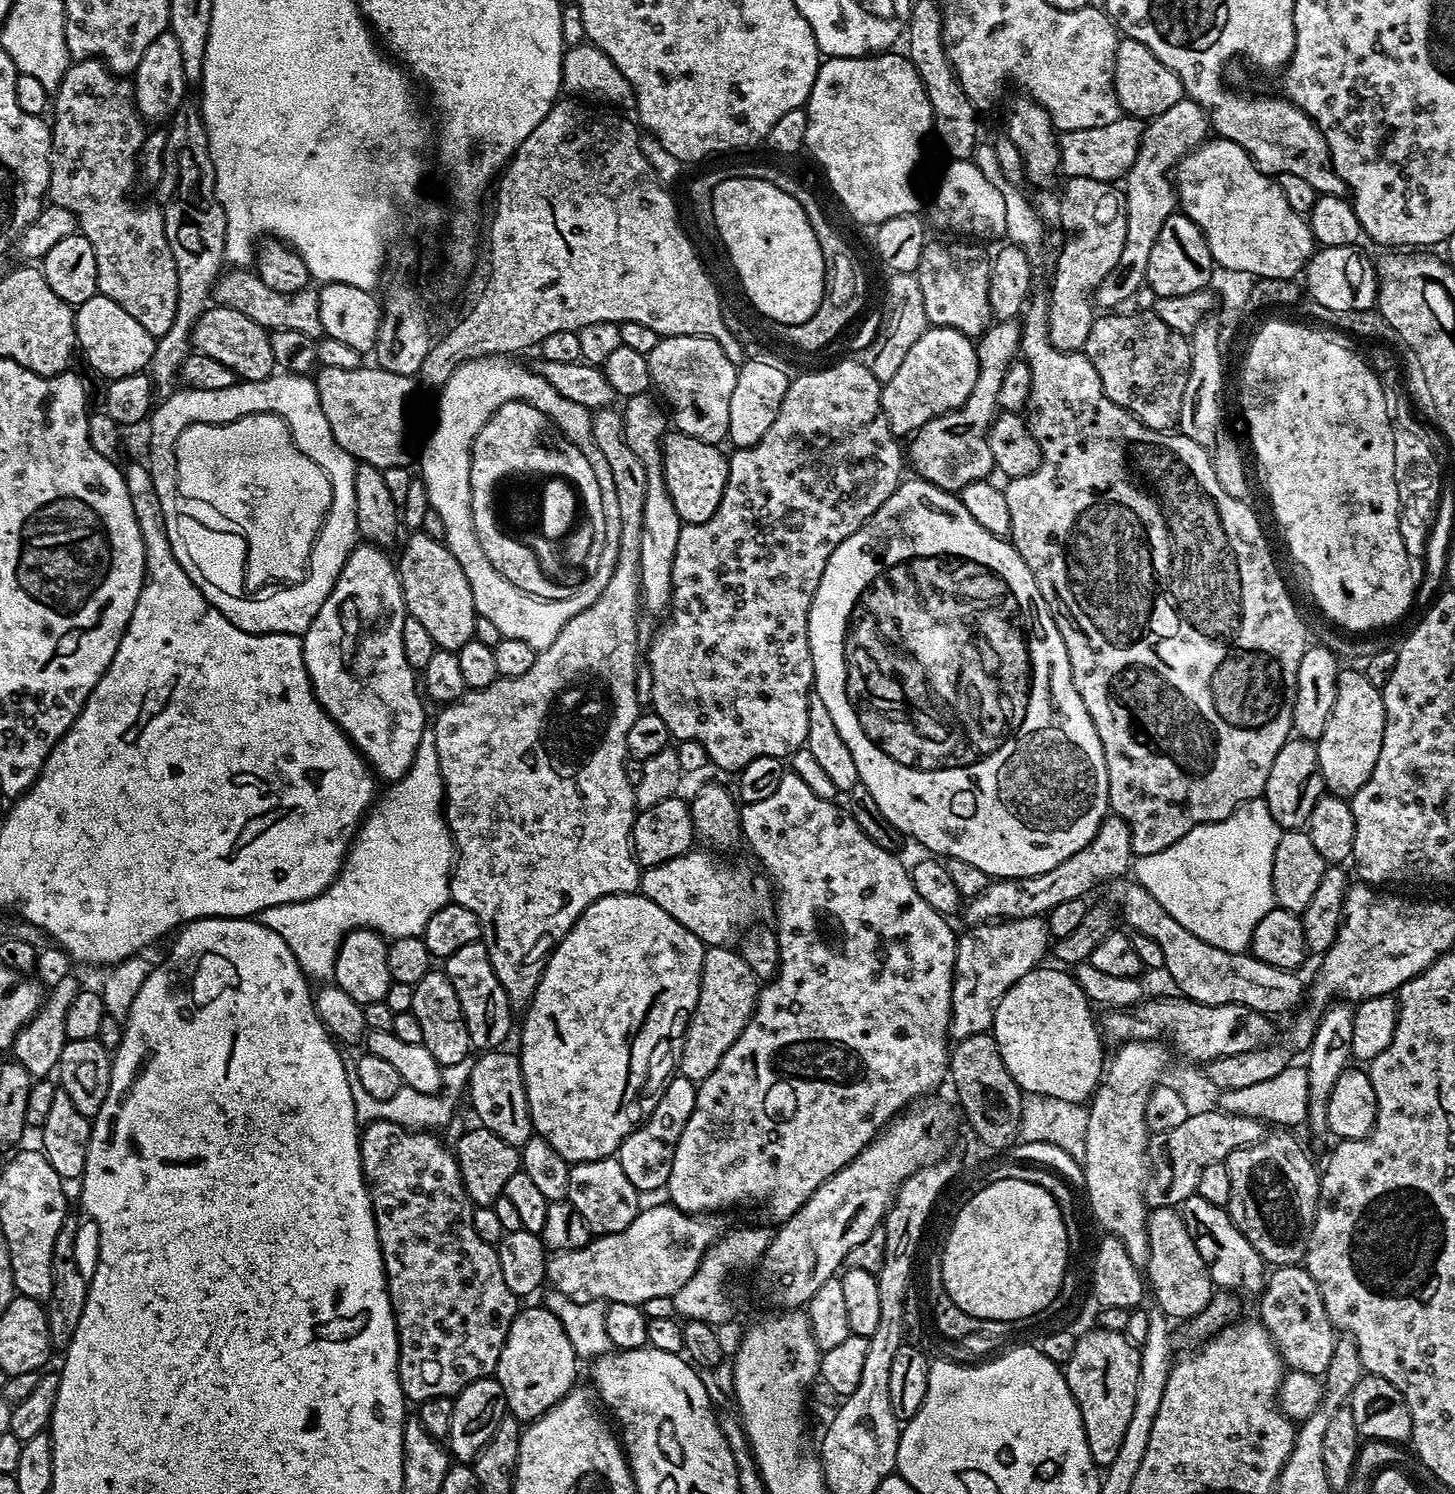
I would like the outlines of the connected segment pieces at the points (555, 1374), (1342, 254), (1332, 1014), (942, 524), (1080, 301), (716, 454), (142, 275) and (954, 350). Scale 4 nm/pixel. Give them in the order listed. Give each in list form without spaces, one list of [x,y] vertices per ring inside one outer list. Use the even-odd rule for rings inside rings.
[[[543,1306],[521,1307],[510,1326],[494,1373],[494,1379],[499,1382],[504,1391],[504,1397],[508,1403],[507,1411],[514,1419],[521,1422],[531,1422],[537,1420],[542,1414],[546,1414],[546,1410],[553,1408],[577,1383],[576,1363],[578,1363],[578,1357],[574,1346],[570,1346],[570,1338],[566,1338],[562,1324],[558,1322],[556,1315]]]
[[[1356,246],[1317,247],[1302,273],[1302,281],[1304,280],[1305,286],[1308,287],[1307,295],[1319,305],[1326,306],[1327,310],[1366,311],[1371,309],[1376,302],[1376,266],[1373,257],[1368,257],[1366,253],[1359,252],[1360,250]]]
[[[1333,1002],[1321,1011],[1316,1021],[1316,1033],[1306,1049],[1308,1069],[1308,1118],[1306,1129],[1314,1139],[1320,1140],[1329,1135],[1328,1099],[1334,1094],[1334,1082],[1353,1059],[1352,1039],[1354,1038],[1354,1008],[1348,1002]]]
[[[905,479],[899,484],[894,490],[894,494],[890,494],[890,498],[886,498],[886,502],[882,502],[882,506],[878,506],[874,515],[857,532],[850,534],[850,538],[843,540],[838,546],[838,550],[834,550],[834,554],[830,554],[830,562],[826,562],[822,582],[818,582],[818,590],[814,594],[814,602],[810,606],[810,614],[808,615],[808,645],[812,659],[814,694],[818,698],[822,698],[826,710],[830,710],[830,718],[834,718],[834,726],[838,726],[838,734],[842,734],[842,742],[846,742],[846,746],[850,746],[850,755],[854,757],[854,766],[858,766],[860,783],[866,786],[866,790],[870,790],[870,794],[873,796],[874,802],[878,802],[882,814],[886,814],[886,818],[890,818],[890,822],[894,822],[894,826],[898,826],[898,830],[904,833],[909,841],[917,840],[928,851],[925,853],[931,854],[933,857],[970,862],[970,866],[978,866],[978,870],[982,870],[989,878],[1021,880],[1027,876],[1046,874],[1046,870],[1054,870],[1054,866],[1066,862],[1066,858],[1078,854],[1078,850],[1082,850],[1088,845],[1094,838],[1098,826],[1103,822],[1105,816],[1109,815],[1108,771],[1106,770],[1102,742],[1098,738],[1098,730],[1094,730],[1094,722],[1086,710],[1086,702],[1082,702],[1082,694],[1078,694],[1078,690],[1074,686],[1070,658],[1066,654],[1066,642],[1050,614],[1048,603],[1044,601],[1038,590],[1038,582],[1034,582],[1034,574],[1030,574],[1030,566],[1026,566],[1026,562],[1022,562],[1018,550],[1005,537],[990,534],[990,530],[982,530],[982,526],[978,526],[978,522],[974,522],[974,518],[970,518],[970,510],[966,510],[966,506],[962,506],[959,495],[950,494],[946,490],[934,486],[929,480],[911,479]],[[932,500],[944,500],[944,512],[942,509],[936,508],[936,504]]]
[[[1073,176],[1067,183],[1060,200],[1059,227],[1064,237],[1060,257],[1056,260],[1056,273],[1052,276],[1052,293],[1046,296],[1046,307],[1048,337],[1053,348],[1065,354],[1076,354],[1083,349],[1086,338],[1090,338],[1095,290],[1102,278],[1118,266],[1118,258],[1122,258],[1126,246],[1126,202],[1123,191],[1106,180]]]
[[[675,430],[665,435],[663,445],[666,490],[670,490],[674,510],[678,510],[684,524],[706,522],[714,510],[718,510],[718,502],[722,502],[728,477],[728,456],[720,453],[721,449],[715,444],[707,444]]]
[[[78,60],[69,63],[62,82],[56,85],[54,93],[54,112],[56,117],[50,120],[52,130],[52,169],[50,170],[50,182],[48,183],[48,196],[51,203],[58,207],[65,207],[76,216],[79,235],[85,236],[94,246],[94,262],[96,263],[96,291],[99,295],[110,298],[130,314],[146,331],[154,337],[161,337],[170,326],[174,325],[175,311],[178,310],[178,271],[175,269],[174,254],[171,253],[170,242],[167,241],[164,229],[164,213],[159,207],[143,208],[140,204],[132,201],[132,187],[138,184],[138,157],[141,144],[146,135],[146,124],[139,110],[136,108],[136,89],[131,79],[118,76],[111,72],[103,60]]]
[[[929,326],[922,334],[922,338],[918,338],[918,342],[914,342],[914,347],[907,352],[902,367],[895,372],[894,378],[883,381],[880,390],[880,405],[886,414],[886,422],[892,433],[897,438],[911,437],[922,426],[926,426],[926,422],[959,408],[967,400],[970,390],[974,390],[974,382],[979,369],[980,363],[973,337],[953,328]]]

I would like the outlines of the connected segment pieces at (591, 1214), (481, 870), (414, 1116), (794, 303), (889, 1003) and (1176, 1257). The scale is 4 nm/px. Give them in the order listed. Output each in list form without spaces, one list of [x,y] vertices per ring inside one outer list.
[[[619,1159],[591,1160],[581,1164],[573,1164],[570,1167],[570,1190],[568,1191],[567,1201],[574,1206],[574,1210],[584,1219],[589,1233],[596,1236],[609,1236],[610,1234],[624,1232],[626,1226],[630,1226],[630,1222],[634,1222],[636,1213],[641,1211],[638,1196],[639,1192],[630,1182],[630,1178],[626,1178],[626,1170],[622,1170]]]
[[[598,408],[592,412],[592,433],[598,450],[610,465],[610,475],[614,478],[614,491],[618,494],[618,510],[622,517],[622,534],[618,546],[618,558],[614,574],[610,582],[606,582],[606,590],[598,594],[598,598],[586,610],[574,614],[566,626],[562,626],[562,634],[546,646],[546,650],[536,653],[534,666],[526,670],[518,678],[498,678],[489,688],[474,688],[465,691],[464,697],[455,704],[445,704],[439,709],[440,717],[436,720],[434,731],[438,746],[438,762],[444,779],[444,795],[446,797],[446,819],[452,832],[454,845],[454,867],[452,869],[452,891],[450,900],[453,904],[466,906],[466,910],[474,910],[478,914],[478,922],[483,936],[482,942],[488,948],[490,966],[494,966],[494,974],[498,974],[498,982],[502,982],[502,990],[506,990],[506,998],[513,1009],[527,1009],[534,998],[534,990],[544,972],[544,964],[556,943],[570,930],[570,926],[598,898],[603,896],[623,896],[632,894],[639,889],[641,867],[632,855],[632,827],[636,821],[637,806],[634,788],[626,778],[625,761],[629,759],[626,746],[626,734],[630,734],[630,726],[634,726],[636,717],[642,711],[640,700],[636,697],[636,610],[641,609],[640,603],[640,567],[638,558],[642,558],[642,505],[646,502],[646,466],[638,462],[638,454],[630,450],[624,433],[624,418],[619,411],[612,408]]]
[[[467,1059],[457,1064],[443,1065],[443,1087],[432,1096],[430,1094],[422,1094],[413,1088],[405,1087],[402,1095],[395,1096],[389,1100],[373,1098],[372,1095],[363,1089],[362,1082],[358,1082],[358,1072],[355,1063],[345,1063],[344,1069],[346,1070],[346,1078],[350,1082],[350,1094],[354,1098],[354,1114],[361,1125],[370,1124],[374,1120],[385,1120],[386,1122],[394,1122],[398,1126],[413,1130],[444,1130],[447,1129],[449,1124],[453,1123],[454,1116],[452,1114],[456,1110],[456,1099],[459,1096],[461,1099],[462,1093],[465,1091],[470,1078],[472,1060]]]
[[[729,175],[728,180],[719,183],[714,189],[713,194],[713,216],[714,231],[720,235],[720,240],[724,243],[727,259],[734,262],[734,268],[740,271],[742,282],[748,288],[750,298],[759,308],[764,311],[770,318],[779,318],[779,320],[804,320],[804,315],[812,312],[813,306],[819,306],[824,296],[824,264],[822,251],[819,250],[818,239],[816,239],[814,230],[811,229],[810,222],[802,210],[802,206],[793,196],[783,192],[778,186],[772,184],[771,179],[764,178],[759,180],[756,176],[736,176]]]
[[[788,770],[785,771],[782,782],[778,782],[774,794],[770,794],[762,802],[745,804],[740,808],[740,831],[743,843],[745,845],[748,843],[752,847],[753,854],[764,863],[765,869],[763,868],[763,871],[766,873],[774,889],[774,921],[776,920],[774,931],[776,933],[776,941],[778,942],[778,950],[780,951],[780,966],[776,975],[765,983],[768,985],[765,988],[763,985],[759,989],[756,997],[756,1009],[752,1012],[752,1020],[746,1022],[746,1026],[742,1030],[742,1034],[738,1034],[734,1046],[730,1046],[730,1050],[726,1050],[726,1054],[722,1054],[722,1062],[718,1062],[718,1066],[714,1066],[712,1073],[705,1080],[699,1081],[696,1090],[696,1101],[694,1102],[694,1114],[690,1114],[690,1122],[686,1122],[686,1130],[682,1130],[682,1138],[678,1138],[678,1146],[674,1150],[674,1158],[670,1166],[670,1178],[667,1182],[672,1207],[683,1212],[720,1214],[723,1213],[723,1208],[732,1208],[735,1204],[748,1204],[751,1200],[757,1200],[758,1203],[764,1204],[765,1210],[773,1216],[773,1221],[783,1222],[787,1220],[788,1217],[793,1216],[804,1205],[810,1194],[814,1194],[814,1190],[818,1190],[818,1186],[822,1186],[822,1182],[826,1182],[838,1170],[845,1168],[851,1160],[858,1158],[858,1154],[870,1141],[876,1139],[881,1130],[887,1128],[909,1106],[915,1105],[921,1098],[932,1094],[927,1094],[927,1092],[934,1091],[943,1080],[945,1083],[948,1076],[950,1029],[952,1026],[952,979],[954,978],[954,966],[956,965],[957,933],[955,931],[952,933],[952,928],[948,925],[949,921],[930,906],[926,906],[926,902],[918,894],[918,890],[914,890],[911,871],[906,867],[906,864],[904,868],[903,862],[899,860],[901,857],[895,852],[882,850],[882,846],[875,844],[860,829],[858,822],[854,822],[852,813],[848,811],[847,807],[840,805],[839,808],[838,805],[839,803],[836,800],[818,798],[818,794],[814,794],[814,790],[810,790],[810,786],[806,786],[806,782],[802,782],[802,778],[798,778],[798,774],[794,774]]]
[[[1154,1208],[1148,1213],[1146,1222],[1148,1235],[1148,1262],[1146,1280],[1155,1291],[1155,1307],[1161,1308],[1169,1321],[1189,1321],[1190,1318],[1204,1311],[1214,1297],[1214,1285],[1186,1222],[1176,1208]]]

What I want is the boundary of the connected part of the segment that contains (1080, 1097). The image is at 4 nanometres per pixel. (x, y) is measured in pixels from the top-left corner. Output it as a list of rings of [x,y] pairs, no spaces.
[[[1037,966],[1030,974],[1014,982],[1014,986],[1010,986],[1007,994],[996,1004],[990,1031],[998,1042],[1006,1070],[1010,1070],[1021,1092],[1083,1105],[1100,1085],[1100,1077],[1106,1067],[1106,1052],[1104,1056],[1104,1044],[1100,1041],[1102,1032],[1098,1020],[1092,1017],[1093,1005],[1086,998],[1082,986],[1078,986],[1075,975],[1060,966],[1044,967]]]

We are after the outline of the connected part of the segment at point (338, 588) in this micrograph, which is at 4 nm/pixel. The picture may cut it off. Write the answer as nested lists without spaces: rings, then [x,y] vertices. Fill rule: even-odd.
[[[357,543],[350,558],[346,558],[346,566],[342,566],[342,574],[338,574],[338,582],[334,582],[334,590],[330,590],[330,598],[322,602],[318,618],[314,618],[314,622],[310,622],[303,632],[302,643],[308,681],[312,684],[316,701],[324,707],[324,713],[348,735],[348,740],[360,751],[381,781],[395,782],[410,770],[426,724],[425,701],[418,687],[418,676],[406,662],[406,653],[402,650],[402,622],[406,609],[400,573],[393,557],[391,560],[387,554],[383,547],[376,547],[375,544]]]

